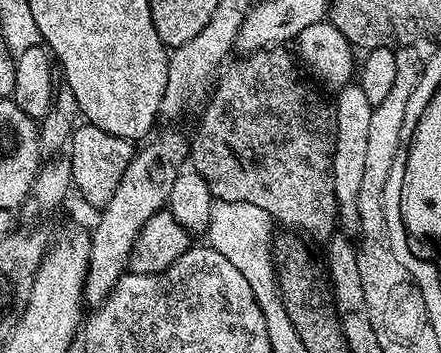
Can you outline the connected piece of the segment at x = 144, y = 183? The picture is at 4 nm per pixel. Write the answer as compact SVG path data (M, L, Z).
M159 133L145 143L150 145L142 144L134 152L127 171L123 171L123 179L119 179L119 187L115 187L115 195L111 195L111 203L107 203L104 209L100 210L98 217L101 218L98 219L97 226L92 226L89 239L91 255L83 294L88 304L90 301L90 306L96 307L106 301L117 286L117 280L125 276L129 256L147 219L151 219L168 206L171 187L175 187L175 179L184 166L181 164L184 161L186 164L190 156L191 145L183 134Z

